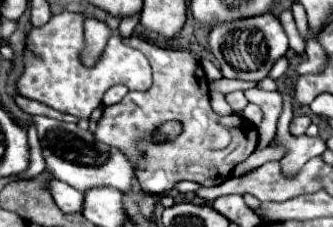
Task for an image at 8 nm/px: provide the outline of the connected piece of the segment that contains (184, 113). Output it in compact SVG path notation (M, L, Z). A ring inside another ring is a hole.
M130 35L128 39L124 39L126 45L140 49L146 59L152 65L152 75L154 75L154 83L146 93L140 91L130 91L120 103L104 107L102 119L98 121L98 129L96 129L96 139L120 149L137 167L137 179L144 193L166 193L170 191L176 183L180 181L194 181L202 187L214 187L224 183L224 179L228 179L234 171L234 167L242 161L246 161L252 151L258 145L258 131L256 127L246 121L244 117L232 113L232 115L218 115L214 113L214 109L210 107L210 97L208 97L208 79L204 75L204 69L200 65L200 61L188 53L188 51L176 51L176 49L162 49L156 47L148 41L144 41L138 35ZM166 121L180 121L182 125L182 133L176 135L176 139L170 141L162 141L162 143L154 143L152 141L152 133L156 129L160 129ZM220 125L224 125L224 129L230 133L230 143L226 147L220 147Z

